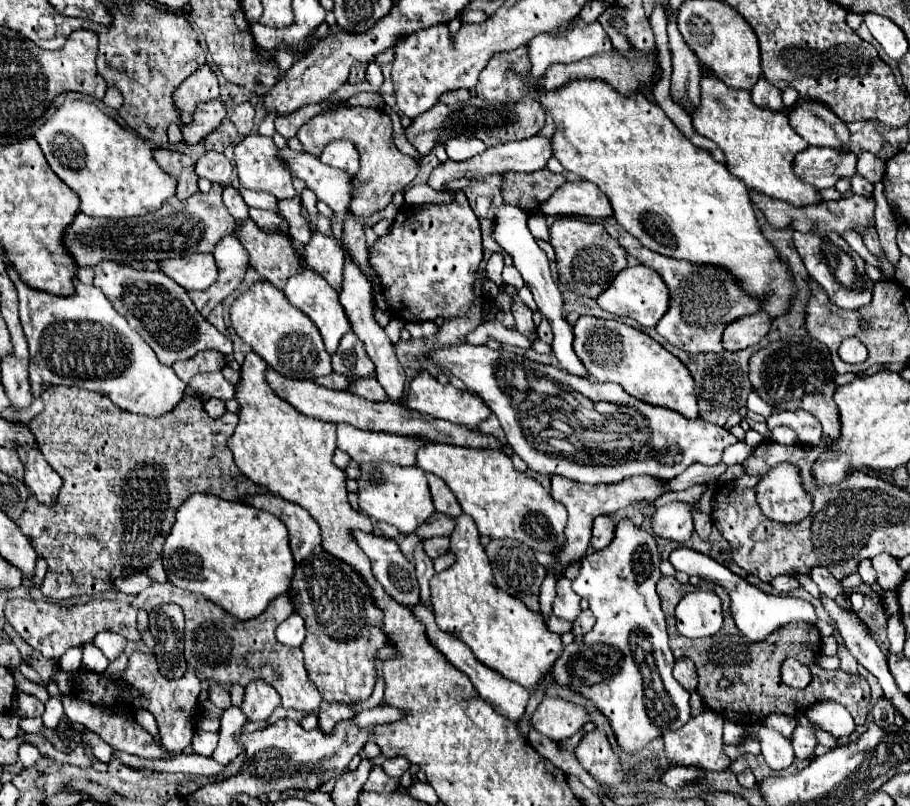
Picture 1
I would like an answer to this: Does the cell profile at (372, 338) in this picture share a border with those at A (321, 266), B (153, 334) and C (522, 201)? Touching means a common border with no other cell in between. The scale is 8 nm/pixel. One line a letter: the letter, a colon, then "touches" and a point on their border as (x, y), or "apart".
A: touches (342, 273)
B: apart
C: apart

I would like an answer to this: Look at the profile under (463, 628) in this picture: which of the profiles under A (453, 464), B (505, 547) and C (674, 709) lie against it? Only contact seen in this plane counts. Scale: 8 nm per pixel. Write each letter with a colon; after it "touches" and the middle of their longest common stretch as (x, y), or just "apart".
A: touches (473, 522)
B: touches (502, 588)
C: touches (556, 658)

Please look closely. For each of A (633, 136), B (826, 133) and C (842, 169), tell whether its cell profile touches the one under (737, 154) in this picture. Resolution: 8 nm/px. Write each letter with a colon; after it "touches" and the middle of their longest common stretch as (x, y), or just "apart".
A: touches (738, 178)
B: touches (797, 131)
C: touches (797, 176)

